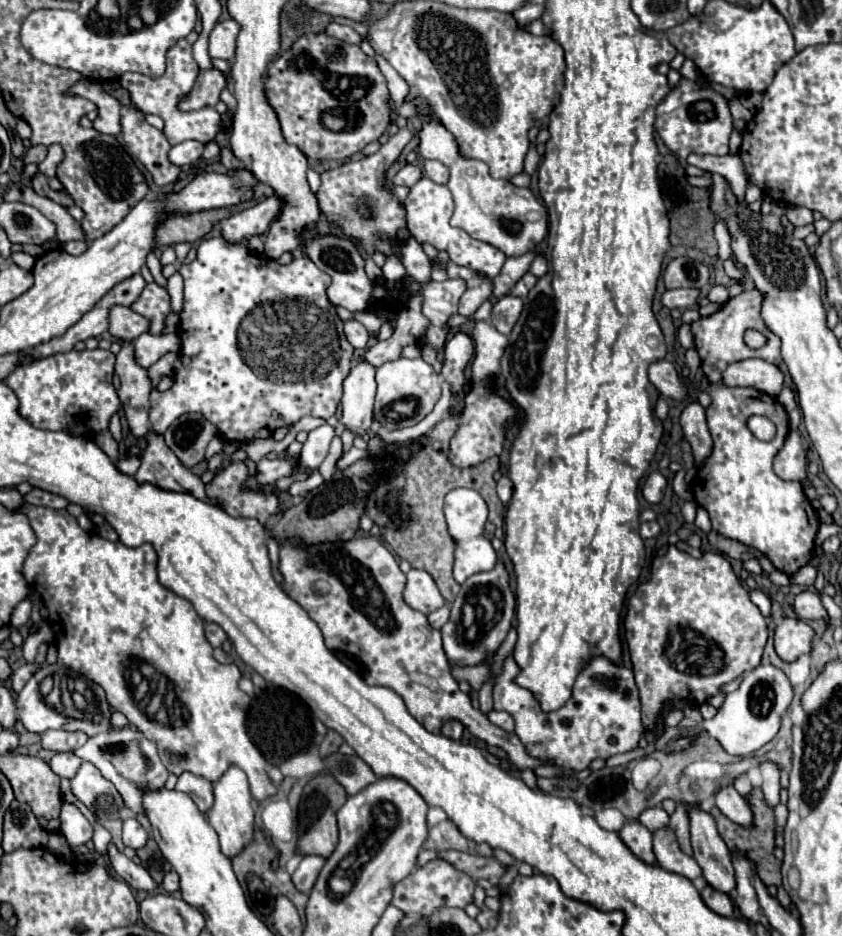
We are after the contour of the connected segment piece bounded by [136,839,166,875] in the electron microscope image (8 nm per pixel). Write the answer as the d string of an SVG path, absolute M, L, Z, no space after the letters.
M148 839L148 843L136 851L136 855L142 859L142 865L152 873L152 875L162 875L166 861L162 859L160 849L156 847L154 839Z

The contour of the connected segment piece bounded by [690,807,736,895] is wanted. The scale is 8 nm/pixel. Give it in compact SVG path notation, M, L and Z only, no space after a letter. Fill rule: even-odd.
M692 807L690 809L690 835L694 859L702 867L704 879L710 887L732 895L736 889L736 875L732 867L732 853L716 831L712 815Z

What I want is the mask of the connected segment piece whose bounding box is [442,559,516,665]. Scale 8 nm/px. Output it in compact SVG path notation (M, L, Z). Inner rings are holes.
M498 559L494 569L482 571L482 573L476 573L476 575L468 577L462 583L460 593L458 593L458 597L452 603L450 609L452 609L450 621L442 627L442 643L444 643L446 657L456 665L476 665L482 659L492 657L494 651L506 639L506 635L510 631L510 625L512 625L512 619L514 619L514 613L516 613L516 597L510 589L510 575L508 575L506 565ZM464 603L470 603L476 611L476 617L480 617L480 621L476 623L476 641L472 641L472 643L462 637L462 629L460 629Z

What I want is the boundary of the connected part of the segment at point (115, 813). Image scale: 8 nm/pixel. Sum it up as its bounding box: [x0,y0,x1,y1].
[72,763,124,819]

